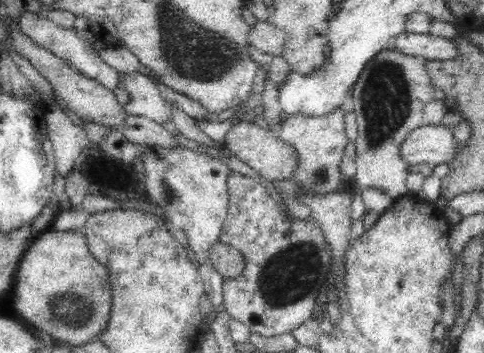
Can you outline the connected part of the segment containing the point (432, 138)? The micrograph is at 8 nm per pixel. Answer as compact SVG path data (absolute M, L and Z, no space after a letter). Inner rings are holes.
M425 125L409 132L401 144L401 157L412 168L422 163L449 164L461 149L453 139L453 128Z

